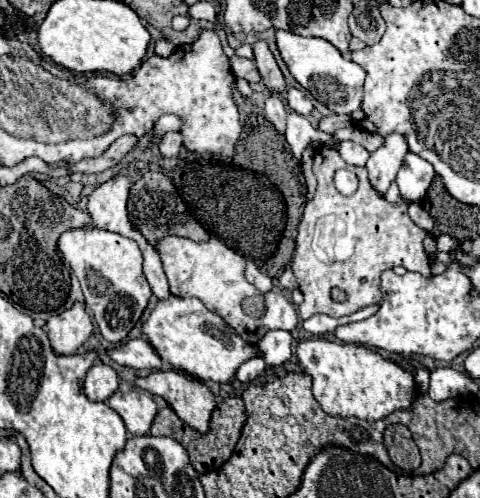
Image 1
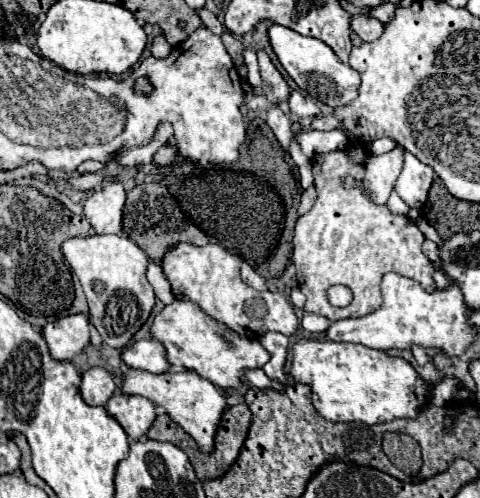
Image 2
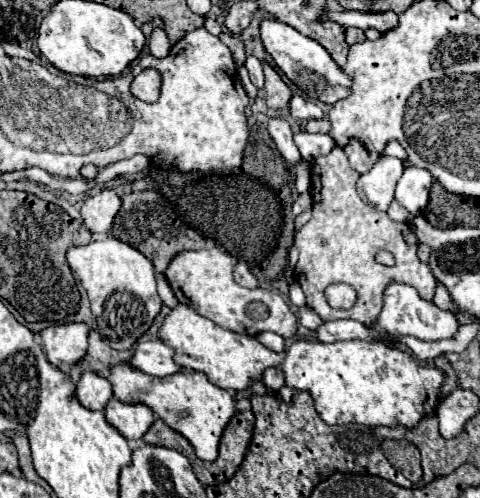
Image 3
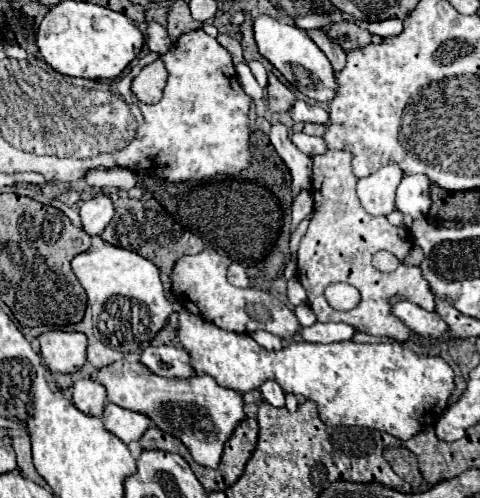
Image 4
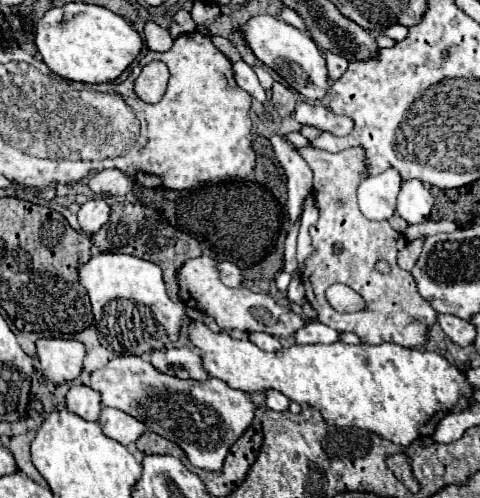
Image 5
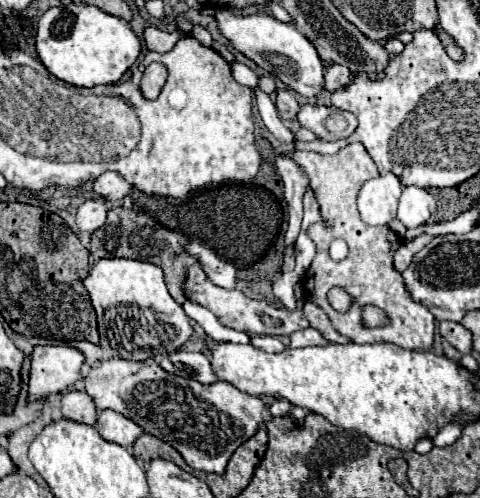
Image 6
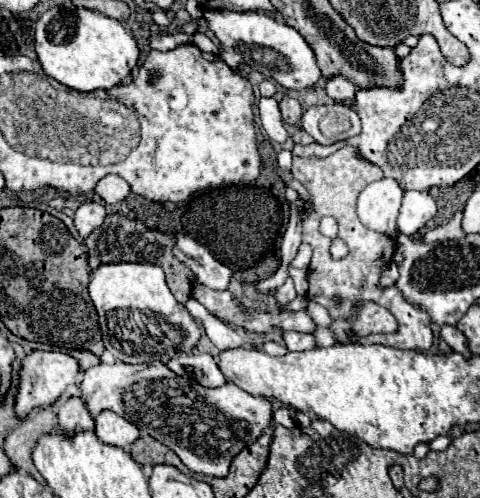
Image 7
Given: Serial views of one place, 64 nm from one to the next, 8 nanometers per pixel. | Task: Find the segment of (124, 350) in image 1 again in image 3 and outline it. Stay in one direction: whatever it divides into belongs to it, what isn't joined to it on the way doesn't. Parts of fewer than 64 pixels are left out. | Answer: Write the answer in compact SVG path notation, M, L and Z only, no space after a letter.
M162 340L138 342L132 366L152 376L170 376L180 372L180 366L174 362L174 350Z

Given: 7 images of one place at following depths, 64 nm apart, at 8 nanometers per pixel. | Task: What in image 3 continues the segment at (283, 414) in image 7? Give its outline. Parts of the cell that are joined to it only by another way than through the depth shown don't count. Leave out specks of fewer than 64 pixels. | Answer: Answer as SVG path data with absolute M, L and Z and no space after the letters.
M270 368L268 372L264 372L262 386L266 388L268 396L278 396L278 390L284 386L284 378L280 376L280 372L276 372L276 368Z

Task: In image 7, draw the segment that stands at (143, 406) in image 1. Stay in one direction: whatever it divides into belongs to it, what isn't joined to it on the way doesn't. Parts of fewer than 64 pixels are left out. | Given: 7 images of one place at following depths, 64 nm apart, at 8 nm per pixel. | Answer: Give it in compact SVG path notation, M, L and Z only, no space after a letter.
M104 410L96 416L96 436L100 442L104 444L110 444L110 446L118 446L118 448L128 448L138 436L138 428L134 424L130 424L128 420L124 420L122 416L110 412L110 410Z

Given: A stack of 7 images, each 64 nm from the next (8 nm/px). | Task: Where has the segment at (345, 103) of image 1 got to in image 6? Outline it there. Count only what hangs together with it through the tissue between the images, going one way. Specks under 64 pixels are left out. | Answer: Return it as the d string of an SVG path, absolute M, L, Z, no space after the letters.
M230 10L214 12L220 34L230 42L230 46L258 64L264 72L280 78L288 88L302 96L316 96L324 86L324 66L318 58L316 48L302 36L292 24L278 22L270 14L234 14Z

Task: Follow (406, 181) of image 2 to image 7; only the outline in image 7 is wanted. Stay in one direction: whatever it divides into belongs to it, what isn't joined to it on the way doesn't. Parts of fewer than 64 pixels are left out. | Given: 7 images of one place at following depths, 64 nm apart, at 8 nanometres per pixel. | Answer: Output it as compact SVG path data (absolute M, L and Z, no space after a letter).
M404 192L400 216L398 216L398 230L406 236L418 234L418 230L432 220L436 214L436 200L428 192Z

